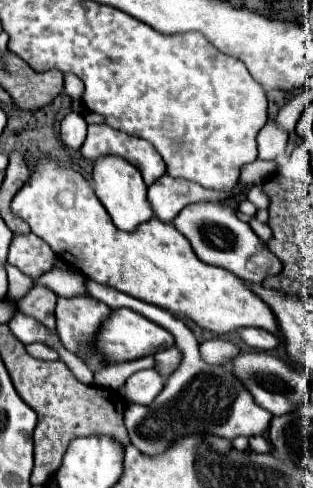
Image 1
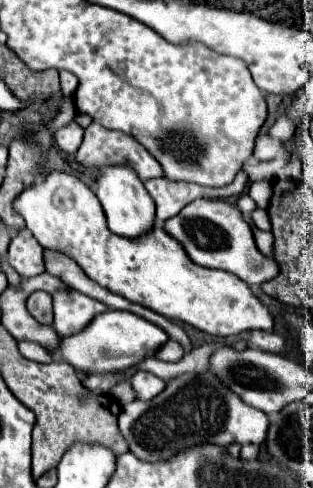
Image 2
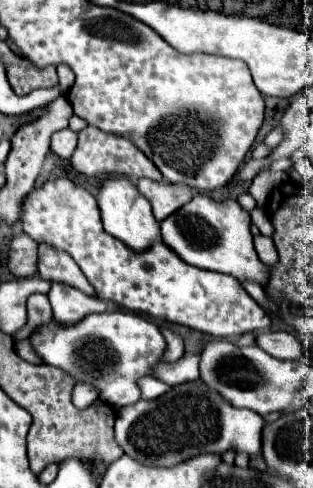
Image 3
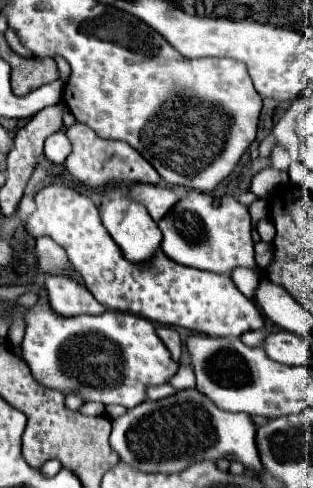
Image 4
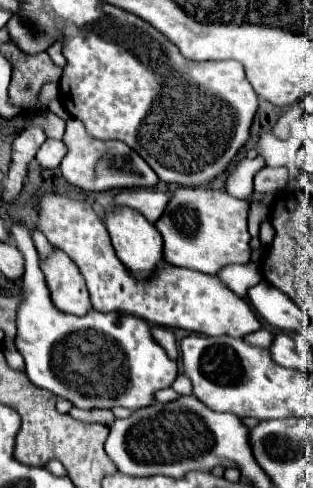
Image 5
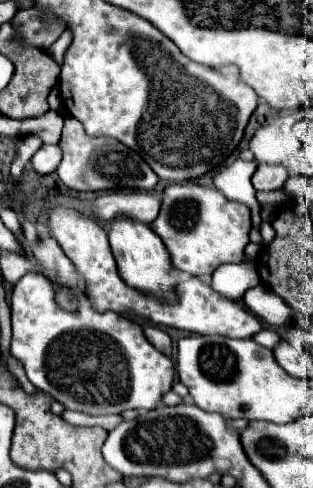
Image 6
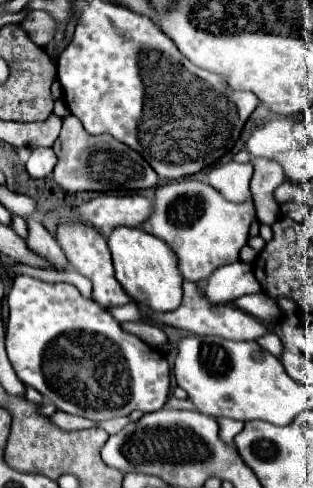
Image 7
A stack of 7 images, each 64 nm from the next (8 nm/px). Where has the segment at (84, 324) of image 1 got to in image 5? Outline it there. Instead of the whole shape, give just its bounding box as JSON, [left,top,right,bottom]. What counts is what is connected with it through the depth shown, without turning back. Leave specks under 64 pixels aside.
[40,248,92,314]

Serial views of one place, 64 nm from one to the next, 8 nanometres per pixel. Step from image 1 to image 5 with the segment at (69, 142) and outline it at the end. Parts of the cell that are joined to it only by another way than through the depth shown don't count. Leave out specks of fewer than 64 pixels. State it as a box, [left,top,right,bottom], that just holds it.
[36,140,66,170]

